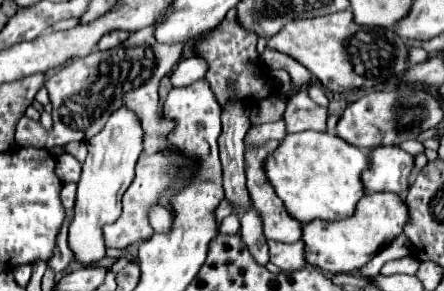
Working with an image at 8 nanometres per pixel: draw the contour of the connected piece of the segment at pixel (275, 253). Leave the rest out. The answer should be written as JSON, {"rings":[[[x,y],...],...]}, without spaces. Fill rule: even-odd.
{"rings":[[[268,241],[270,249],[270,261],[278,265],[282,271],[292,271],[292,269],[302,269],[306,267],[304,263],[304,243],[278,243],[278,241]]]}

